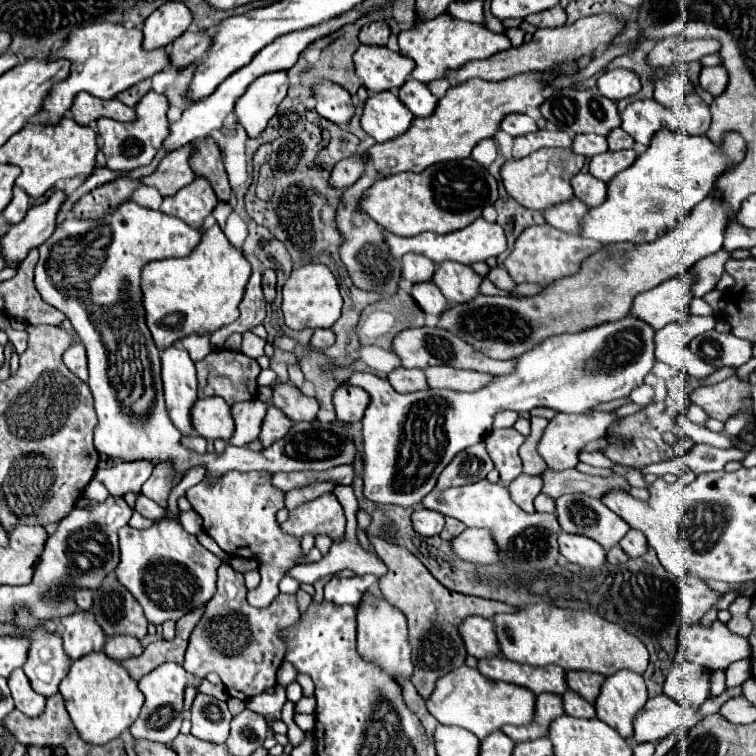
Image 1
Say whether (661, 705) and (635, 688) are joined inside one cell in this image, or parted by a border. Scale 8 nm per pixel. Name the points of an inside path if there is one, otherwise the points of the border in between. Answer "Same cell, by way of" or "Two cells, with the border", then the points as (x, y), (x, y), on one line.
Two cells, with the border (628, 740), (630, 738), (633, 738), (634, 722), (636, 721), (637, 715), (639, 715), (639, 713), (642, 713), (642, 710), (645, 708), (648, 698)

